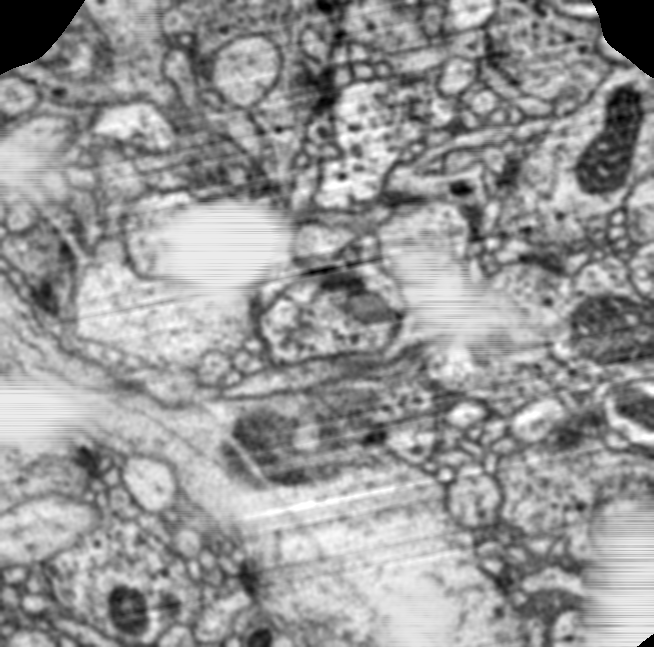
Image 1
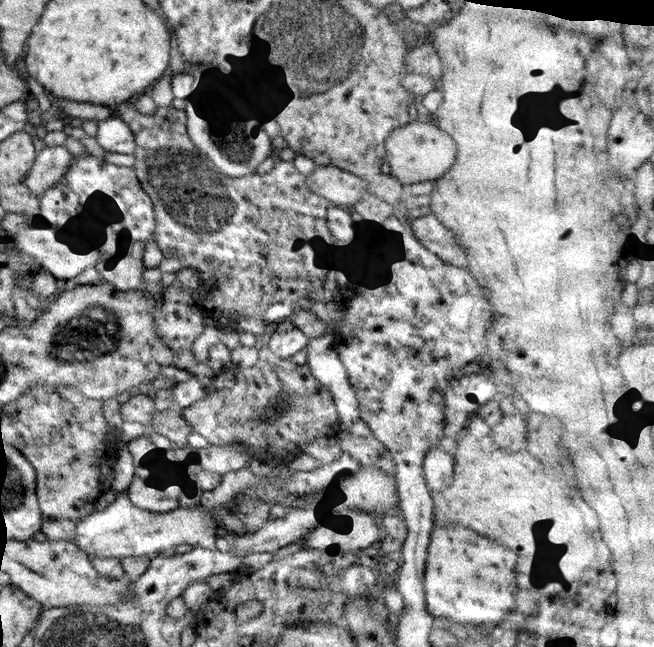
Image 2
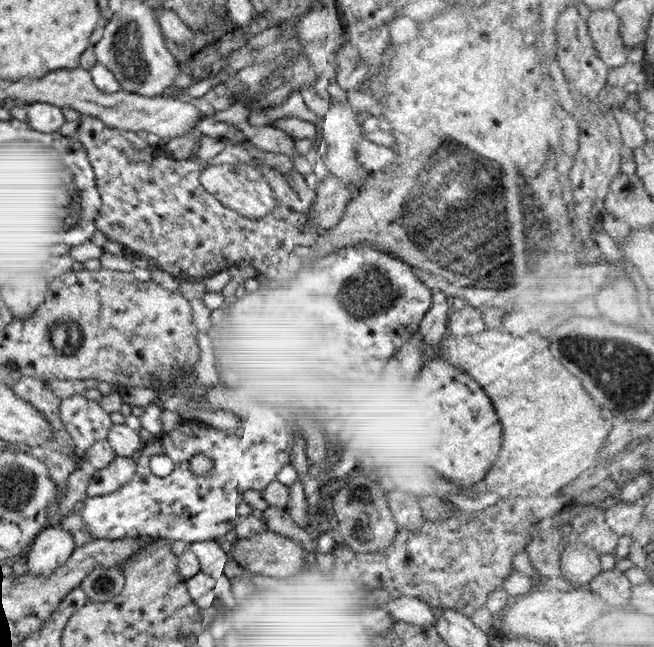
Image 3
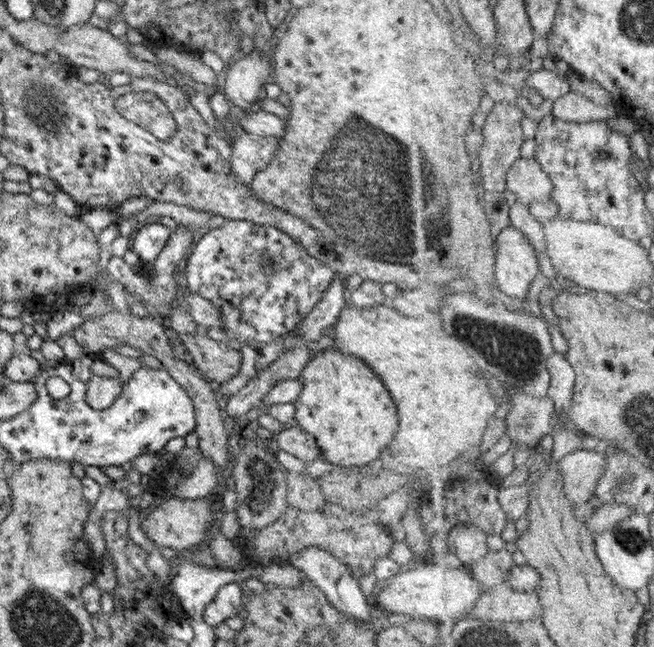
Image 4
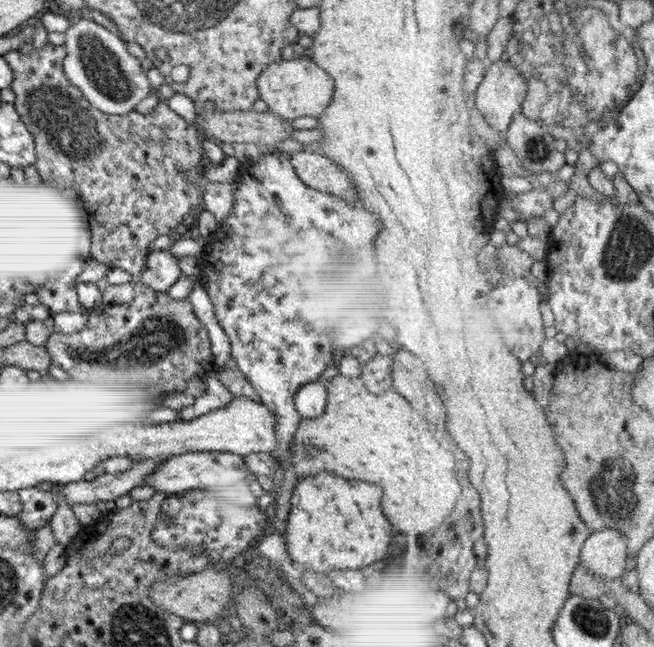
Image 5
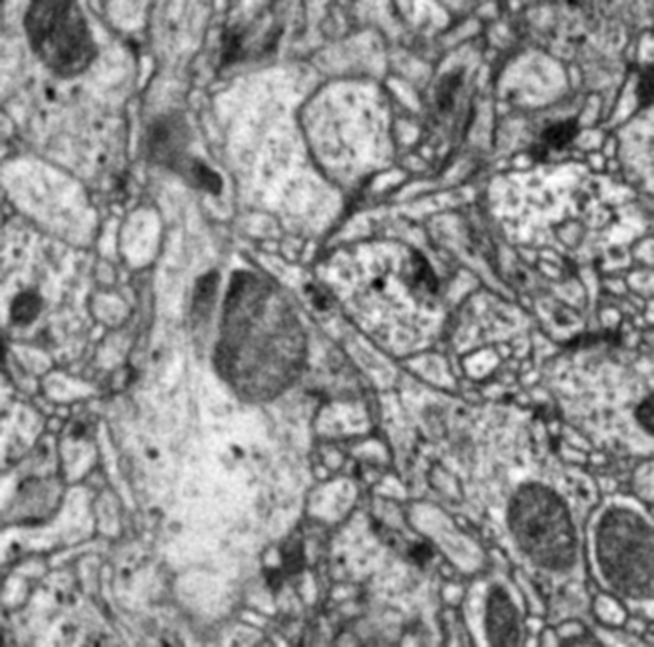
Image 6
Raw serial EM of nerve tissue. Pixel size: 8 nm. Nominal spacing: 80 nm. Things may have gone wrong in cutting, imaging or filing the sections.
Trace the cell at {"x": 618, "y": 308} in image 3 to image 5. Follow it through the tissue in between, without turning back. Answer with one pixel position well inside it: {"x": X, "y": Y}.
{"x": 515, "y": 304}

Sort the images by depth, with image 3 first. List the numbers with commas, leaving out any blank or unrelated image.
3, 4, 6, 1, 2, 5

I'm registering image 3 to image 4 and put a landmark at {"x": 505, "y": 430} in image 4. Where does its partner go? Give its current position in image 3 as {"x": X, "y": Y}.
{"x": 612, "y": 451}

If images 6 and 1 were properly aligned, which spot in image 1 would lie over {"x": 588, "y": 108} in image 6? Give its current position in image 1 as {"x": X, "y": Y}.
{"x": 310, "y": 42}

